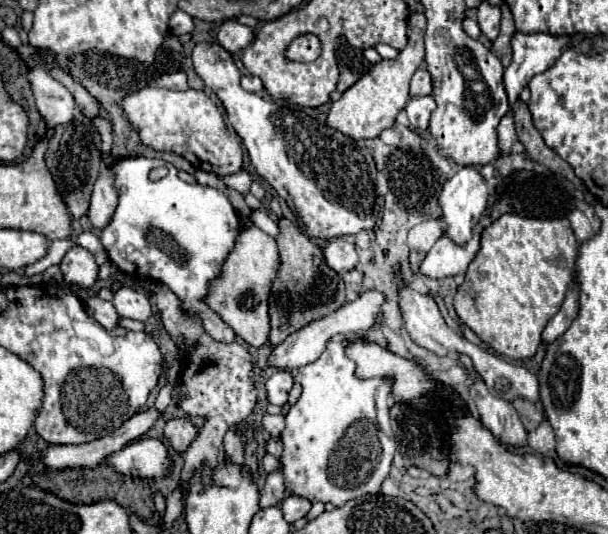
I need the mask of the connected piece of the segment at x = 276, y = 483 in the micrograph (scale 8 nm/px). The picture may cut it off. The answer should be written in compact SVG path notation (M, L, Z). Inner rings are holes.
M273 471L267 475L263 491L261 491L261 501L259 505L265 507L273 507L279 505L285 497L285 485L283 485L283 475L281 471Z

